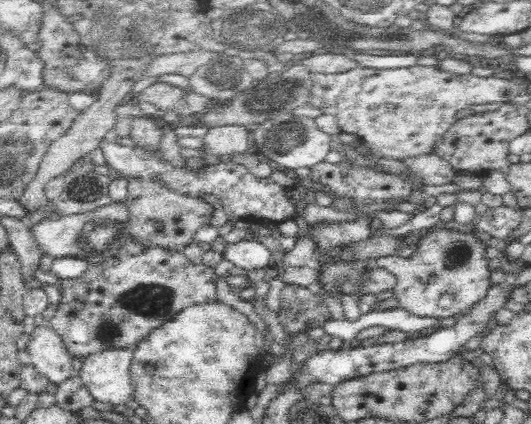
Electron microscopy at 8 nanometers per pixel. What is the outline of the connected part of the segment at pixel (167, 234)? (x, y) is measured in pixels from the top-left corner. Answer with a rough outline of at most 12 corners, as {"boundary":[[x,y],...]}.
{"boundary":[[157,172],[127,174],[129,235],[181,251],[214,208]]}

